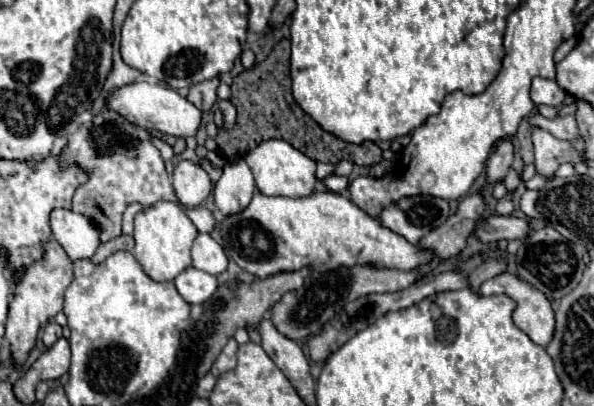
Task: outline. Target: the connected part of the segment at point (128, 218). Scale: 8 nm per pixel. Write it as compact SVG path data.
M131 203L129 207L127 207L127 211L123 213L123 233L133 233L133 217L135 217L135 213L137 211L141 211L141 205L139 203Z

